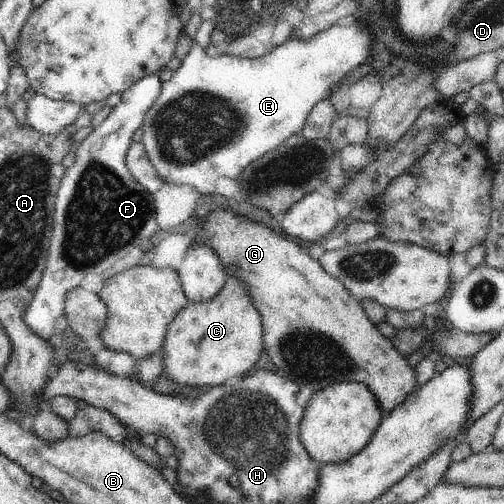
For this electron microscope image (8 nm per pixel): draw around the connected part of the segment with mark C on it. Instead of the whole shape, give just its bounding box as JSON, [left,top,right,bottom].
[161,275,263,389]

